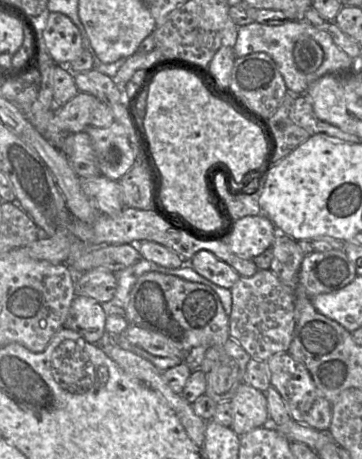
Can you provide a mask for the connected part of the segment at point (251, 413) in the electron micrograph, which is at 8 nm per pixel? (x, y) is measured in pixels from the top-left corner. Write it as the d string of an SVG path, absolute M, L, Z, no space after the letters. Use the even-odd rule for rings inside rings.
M242 383L230 402L232 409L230 428L238 436L268 425L269 415L264 392Z

